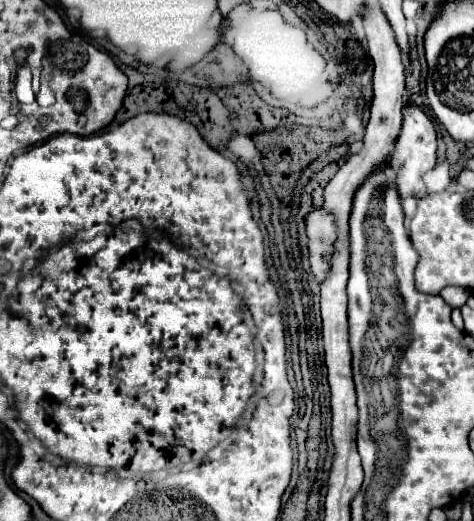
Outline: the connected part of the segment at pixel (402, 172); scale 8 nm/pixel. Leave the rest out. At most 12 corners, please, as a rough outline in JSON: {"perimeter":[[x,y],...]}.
{"perimeter":[[404,107],[390,157],[400,199],[424,195],[436,165],[436,131],[420,107]]}

